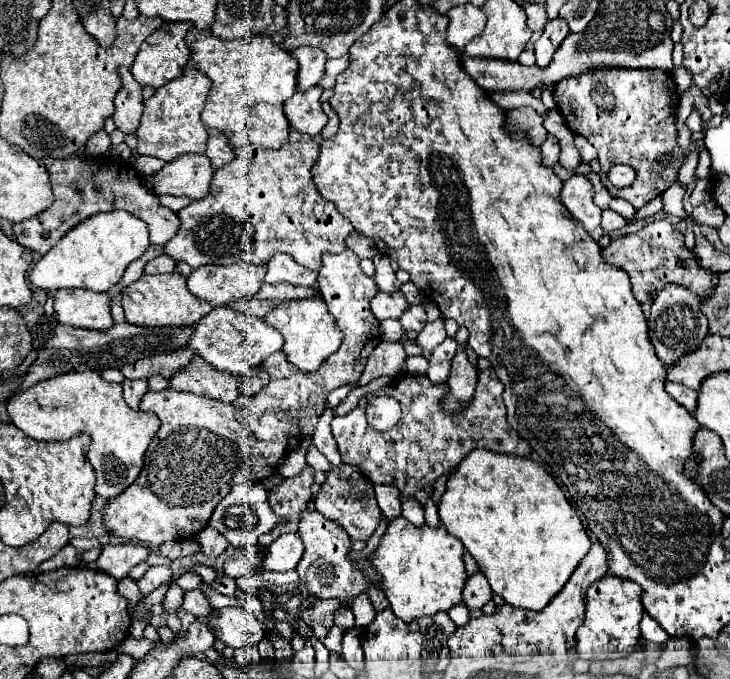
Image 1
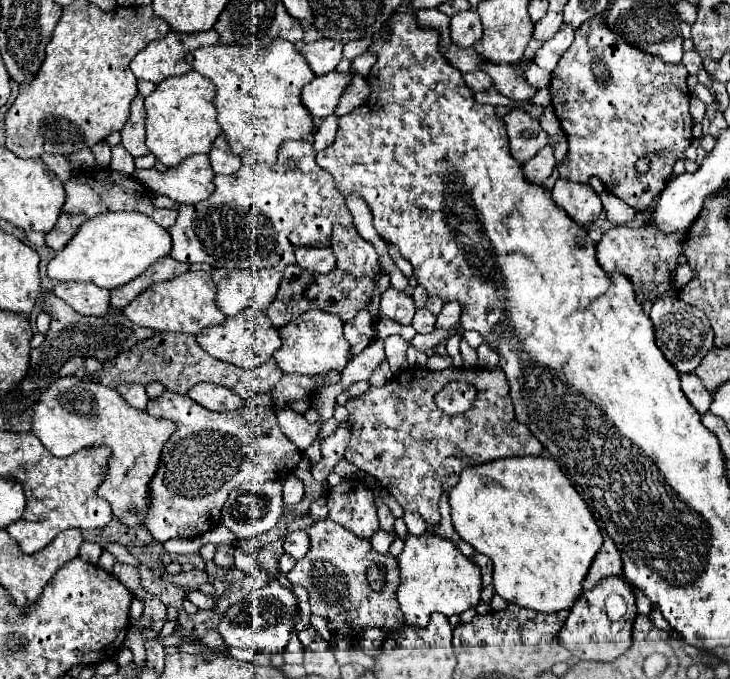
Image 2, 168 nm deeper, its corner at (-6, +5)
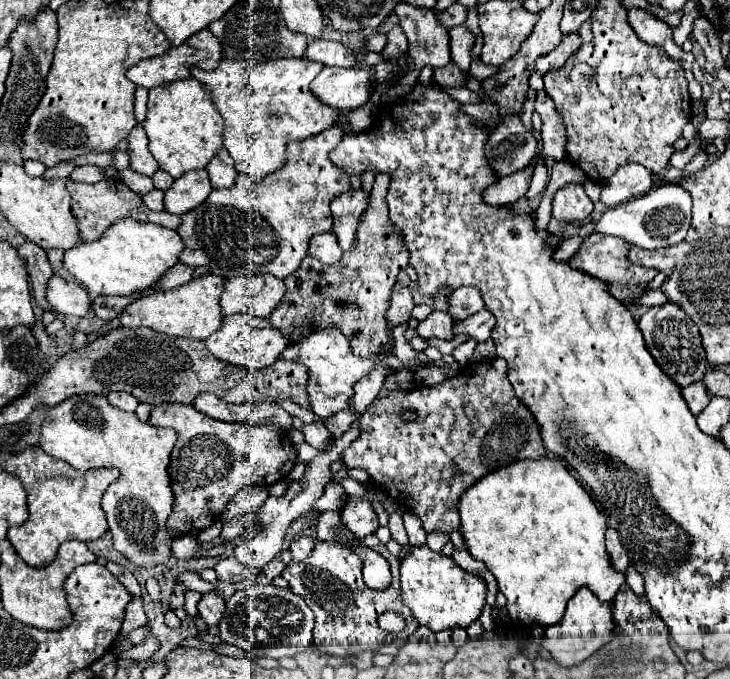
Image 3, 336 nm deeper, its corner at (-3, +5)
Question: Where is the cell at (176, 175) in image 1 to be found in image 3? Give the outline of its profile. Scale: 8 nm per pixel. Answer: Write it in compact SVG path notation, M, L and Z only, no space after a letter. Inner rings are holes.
M190 170L188 174L184 174L184 178L178 178L172 182L172 186L166 190L166 210L172 214L184 214L192 208L196 208L198 204L202 204L208 194L210 194L212 186L208 180L208 172L206 170Z

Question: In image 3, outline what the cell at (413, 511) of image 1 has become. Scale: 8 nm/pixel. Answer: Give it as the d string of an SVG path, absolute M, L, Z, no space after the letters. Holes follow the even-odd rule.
M410 510L404 512L404 528L406 528L406 534L408 534L408 540L410 540L410 546L420 546L426 542L426 532L422 528L422 522L418 520L418 516Z

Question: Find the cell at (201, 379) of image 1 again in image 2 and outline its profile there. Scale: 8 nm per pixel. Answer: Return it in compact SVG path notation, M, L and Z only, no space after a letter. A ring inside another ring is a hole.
M199 384L189 390L189 396L205 406L211 412L231 412L237 408L243 408L243 400L237 394L231 394L231 390L223 390L215 384Z

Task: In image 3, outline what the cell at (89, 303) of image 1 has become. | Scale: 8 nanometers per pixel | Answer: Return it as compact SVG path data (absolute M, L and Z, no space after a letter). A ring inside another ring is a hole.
M60 276L50 278L46 298L56 312L68 316L82 318L92 308L92 298L88 296L88 292L78 282L66 282Z

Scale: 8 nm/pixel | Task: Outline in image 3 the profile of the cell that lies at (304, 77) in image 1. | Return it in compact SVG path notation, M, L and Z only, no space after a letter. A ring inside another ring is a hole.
M312 40L306 48L306 58L314 62L322 62L324 66L342 66L342 68L352 68L356 64L356 56L350 48L346 48L340 42L332 40Z

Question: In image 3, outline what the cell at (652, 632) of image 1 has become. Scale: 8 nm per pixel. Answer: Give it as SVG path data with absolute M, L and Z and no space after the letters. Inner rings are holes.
M518 460L500 470L488 472L472 484L458 502L460 532L468 552L486 564L498 582L498 590L506 596L506 610L510 618L524 624L552 626L564 616L568 600L580 586L588 586L600 600L610 602L614 594L626 584L624 574L616 574L604 548L606 518L594 506L588 492L564 468L560 460Z

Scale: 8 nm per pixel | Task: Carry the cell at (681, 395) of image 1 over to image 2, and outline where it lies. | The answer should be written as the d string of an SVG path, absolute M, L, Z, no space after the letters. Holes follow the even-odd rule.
M691 372L691 374L681 374L681 388L687 396L687 400L695 406L699 414L705 414L713 402L713 394L705 390L703 382Z

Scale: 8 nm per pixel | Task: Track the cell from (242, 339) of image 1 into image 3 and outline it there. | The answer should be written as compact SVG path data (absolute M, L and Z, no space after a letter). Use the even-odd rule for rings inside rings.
M236 314L236 316L224 318L220 330L214 332L204 344L216 358L230 362L230 364L254 368L254 370L274 364L280 352L288 346L284 336L276 328L272 328L266 318L256 318L252 314Z

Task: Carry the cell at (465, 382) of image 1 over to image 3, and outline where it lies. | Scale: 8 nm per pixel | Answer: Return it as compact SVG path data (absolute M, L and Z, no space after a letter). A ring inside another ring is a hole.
M466 340L466 342L462 342L456 350L454 350L454 358L460 362L460 364L468 364L470 360L472 360L472 352L474 352L474 348L476 348L476 340Z

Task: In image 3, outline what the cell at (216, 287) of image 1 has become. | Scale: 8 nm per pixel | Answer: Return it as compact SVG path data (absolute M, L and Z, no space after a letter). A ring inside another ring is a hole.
M272 274L236 276L224 282L220 296L222 316L250 312L268 318L284 294L284 282Z

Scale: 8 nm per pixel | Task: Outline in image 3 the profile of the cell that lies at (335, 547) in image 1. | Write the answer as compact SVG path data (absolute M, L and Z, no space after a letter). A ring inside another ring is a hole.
M376 536L362 538L362 544L368 548L374 548L380 552L390 568L392 568L392 584L386 590L370 590L362 580L362 560L350 550L336 546L336 542L320 542L316 540L316 546L312 554L304 562L290 562L282 576L288 580L290 590L294 594L300 594L310 610L314 612L316 624L314 624L314 646L322 654L334 654L334 656L352 656L364 650L376 650L384 644L404 644L408 636L420 626L412 612L402 604L400 600L400 560L392 556ZM386 610L392 610L400 614L406 620L406 628L398 634L388 634L378 628L378 616Z

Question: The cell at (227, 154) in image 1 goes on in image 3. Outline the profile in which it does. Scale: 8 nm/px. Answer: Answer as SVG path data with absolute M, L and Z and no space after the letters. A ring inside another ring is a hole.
M220 148L216 152L216 156L212 158L212 162L208 162L206 170L210 174L210 182L212 182L214 188L228 188L228 186L232 186L236 174L238 174L236 168L234 168L232 158L228 156L226 148Z

